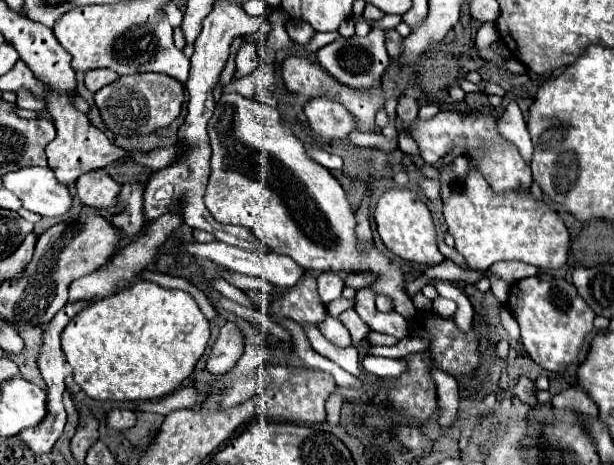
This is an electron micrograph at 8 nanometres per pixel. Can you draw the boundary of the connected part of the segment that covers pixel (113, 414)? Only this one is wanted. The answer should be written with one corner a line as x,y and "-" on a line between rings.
112,409
108,413
108,427
114,431
126,431
136,425
136,413
130,409

